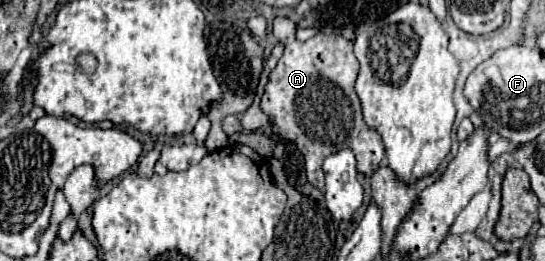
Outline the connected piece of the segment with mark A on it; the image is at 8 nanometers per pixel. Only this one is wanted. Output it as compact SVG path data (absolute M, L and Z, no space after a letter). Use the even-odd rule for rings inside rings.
M275 18L273 32L285 48L261 98L261 110L269 116L273 132L281 140L299 148L305 158L307 180L319 190L323 190L321 164L325 156L341 152L341 148L353 150L357 156L357 170L371 178L379 168L385 150L381 136L361 118L361 104L355 94L359 62L353 54L353 44L345 40L338 29L330 33L320 32L305 42L297 42L295 24L289 18Z

